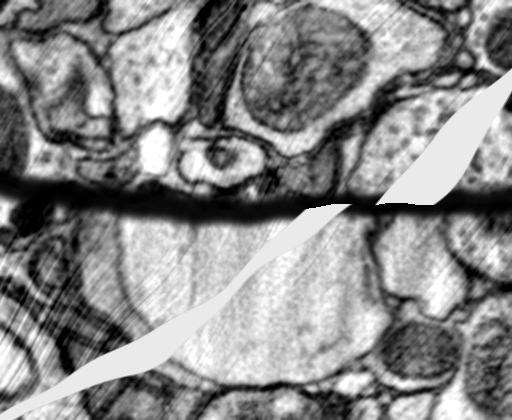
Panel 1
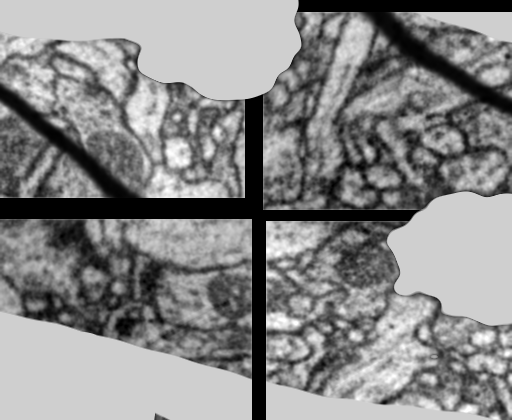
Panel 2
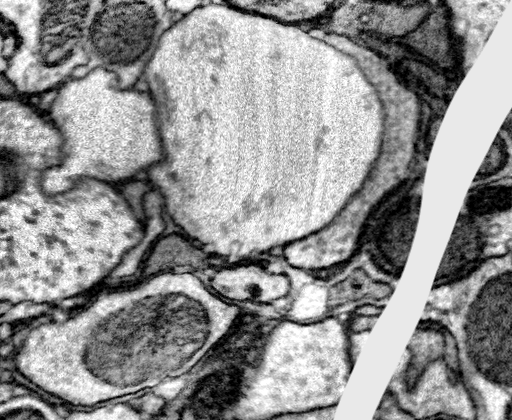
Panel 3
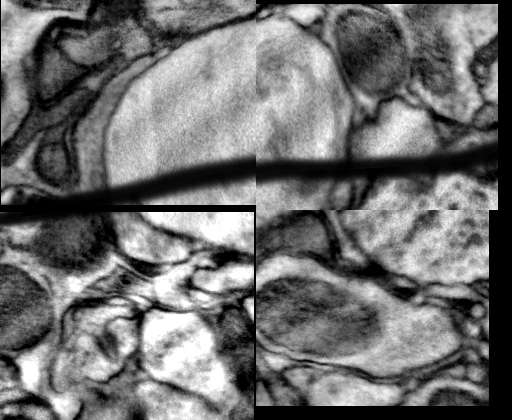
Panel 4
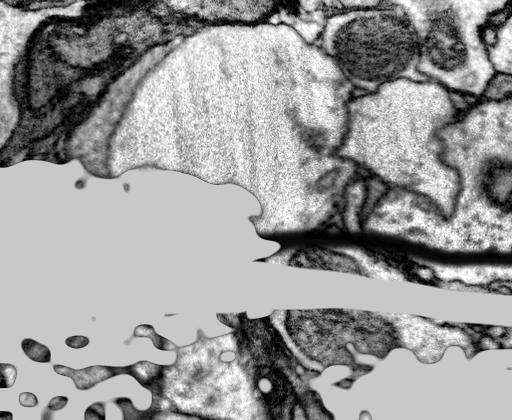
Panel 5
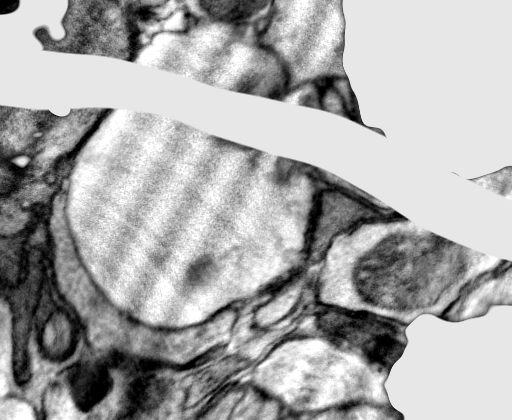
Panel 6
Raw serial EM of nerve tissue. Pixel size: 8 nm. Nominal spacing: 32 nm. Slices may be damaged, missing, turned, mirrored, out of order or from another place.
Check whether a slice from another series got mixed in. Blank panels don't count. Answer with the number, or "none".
2

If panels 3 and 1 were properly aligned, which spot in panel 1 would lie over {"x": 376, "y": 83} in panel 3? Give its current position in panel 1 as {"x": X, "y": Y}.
{"x": 131, "y": 313}

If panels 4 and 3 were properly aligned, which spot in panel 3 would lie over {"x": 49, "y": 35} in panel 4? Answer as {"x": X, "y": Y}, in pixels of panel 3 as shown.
{"x": 438, "y": 0}

